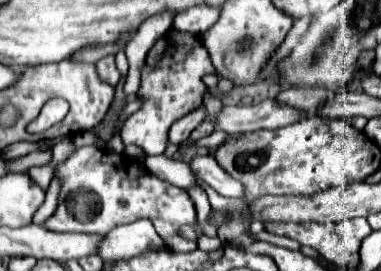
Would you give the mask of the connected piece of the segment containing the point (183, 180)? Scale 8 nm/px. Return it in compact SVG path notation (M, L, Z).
M148 156L146 168L150 174L154 174L166 182L172 182L180 188L196 188L198 186L198 182L186 162L172 160L166 156Z

